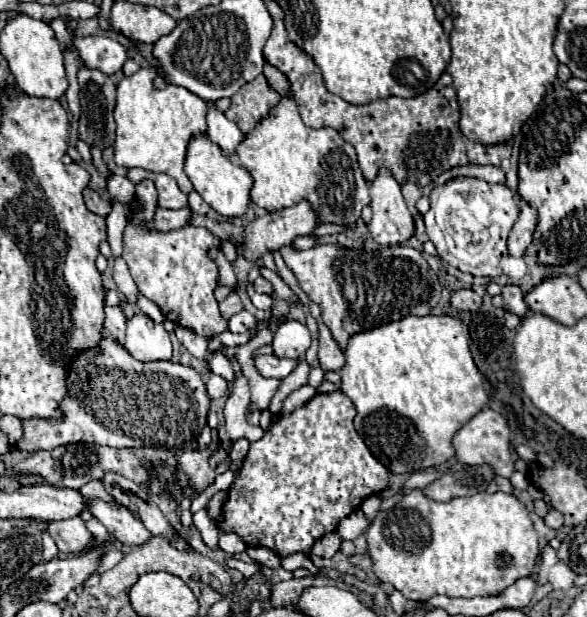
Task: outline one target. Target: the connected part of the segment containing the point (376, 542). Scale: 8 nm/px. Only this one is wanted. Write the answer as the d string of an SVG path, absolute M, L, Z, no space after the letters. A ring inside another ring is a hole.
M419 489L411 491L409 495L405 495L401 499L401 503L397 503L393 509L389 511L379 511L377 517L373 519L373 525L369 527L369 531L365 533L367 537L367 545L369 545L369 557L373 561L373 571L375 575L379 577L381 583L391 583L397 591L401 591L407 599L429 599L433 595L447 595L447 597L475 597L475 595L481 595L481 597L489 597L489 595L495 595L495 593L501 593L503 589L507 589L509 585L513 585L517 579L521 577L529 577L535 569L535 563L537 563L537 555L539 555L539 543L537 543L537 533L533 529L533 523L529 519L529 511L527 507L515 497L515 495L509 495L509 493L503 493L503 491L497 491L495 495L489 495L489 493L475 493L471 497L457 497L457 499L451 499L447 503L437 503L437 501L431 501L427 499Z

